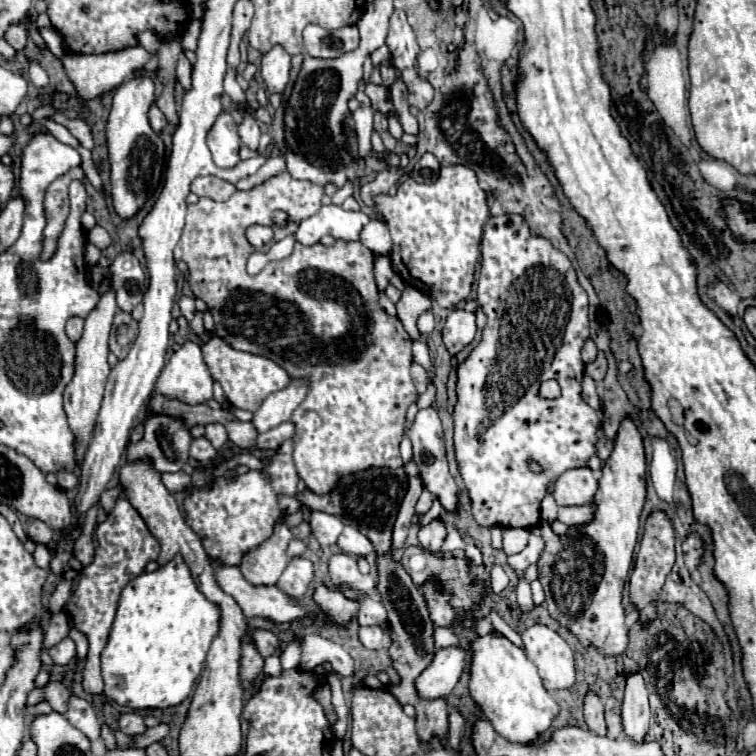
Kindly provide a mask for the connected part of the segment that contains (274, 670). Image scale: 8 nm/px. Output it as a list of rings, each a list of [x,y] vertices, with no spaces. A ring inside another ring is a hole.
[[[281,641],[281,649],[277,649],[277,653],[273,653],[273,655],[263,659],[265,661],[265,665],[263,665],[263,673],[265,675],[281,675],[281,661],[279,661],[279,657],[285,651],[285,647],[287,647],[287,643]]]

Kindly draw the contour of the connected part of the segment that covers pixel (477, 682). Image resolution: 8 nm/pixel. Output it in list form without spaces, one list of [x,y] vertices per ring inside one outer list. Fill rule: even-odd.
[[[501,635],[479,637],[473,645],[469,691],[493,729],[511,743],[535,743],[553,725],[559,715],[559,703],[543,687],[535,665],[527,659],[523,649],[515,647]]]

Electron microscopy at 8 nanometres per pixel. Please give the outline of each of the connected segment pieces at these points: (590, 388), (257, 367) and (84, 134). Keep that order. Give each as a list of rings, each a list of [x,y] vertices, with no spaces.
[[[585,375],[581,385],[583,385],[583,399],[585,399],[585,403],[591,405],[595,411],[599,411],[599,395],[597,395],[597,389],[595,389],[595,381],[589,375]]]
[[[213,335],[207,343],[201,343],[201,351],[203,351],[205,363],[209,365],[213,379],[221,383],[221,387],[225,391],[225,399],[237,409],[257,411],[267,395],[271,395],[279,389],[285,389],[291,383],[289,373],[275,361],[271,361],[263,355],[253,355],[253,353],[233,349],[229,343],[225,343],[217,335]]]
[[[53,115],[51,117],[53,121],[57,121],[57,123],[61,123],[61,125],[65,125],[71,133],[73,133],[73,137],[77,137],[79,139],[79,143],[85,147],[85,149],[93,149],[93,135],[91,135],[91,127],[83,121],[83,119],[67,119],[67,117],[63,117],[63,115]]]

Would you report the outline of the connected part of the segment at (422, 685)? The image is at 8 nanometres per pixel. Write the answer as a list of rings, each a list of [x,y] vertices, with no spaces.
[[[461,647],[439,649],[435,653],[431,667],[427,667],[415,681],[419,695],[425,699],[447,697],[457,685],[465,669],[465,661],[467,661],[467,651]]]

